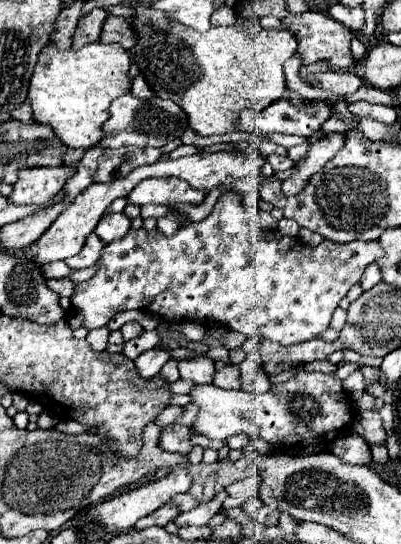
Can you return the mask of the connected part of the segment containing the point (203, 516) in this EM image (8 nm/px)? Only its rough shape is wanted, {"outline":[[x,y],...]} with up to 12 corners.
{"outline":[[217,492],[195,510],[181,512],[175,524],[205,526],[223,506],[227,492]]}

